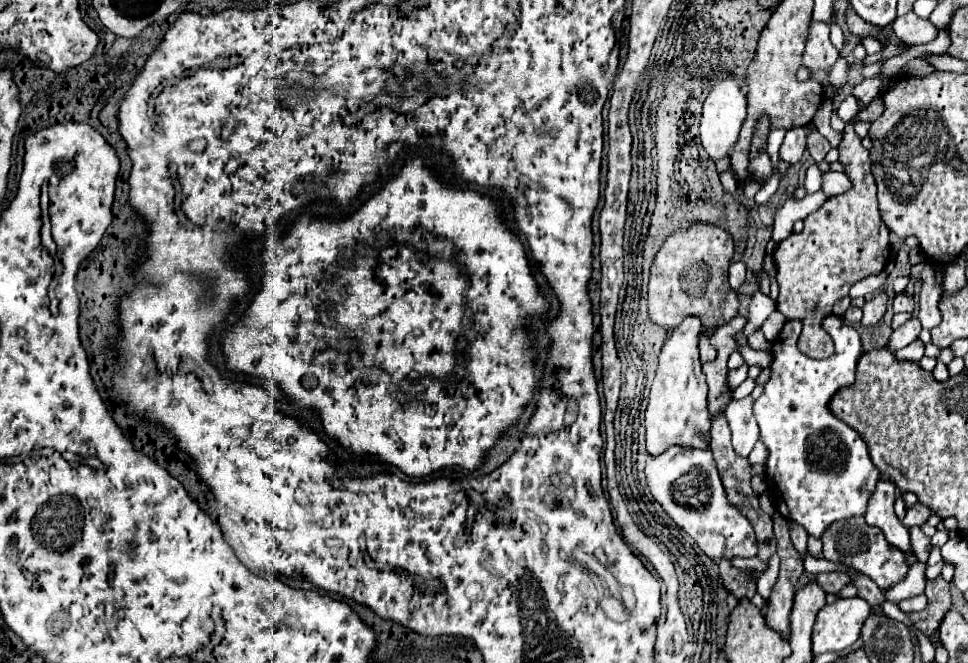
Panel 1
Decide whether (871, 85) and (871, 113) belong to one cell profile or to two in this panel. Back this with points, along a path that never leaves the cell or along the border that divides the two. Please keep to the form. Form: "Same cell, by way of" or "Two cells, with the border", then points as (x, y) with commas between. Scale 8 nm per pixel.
Two cells, with the border (859, 113), (865, 110), (865, 108), (867, 108), (867, 106), (869, 106), (869, 104), (877, 96), (880, 96), (881, 94)

